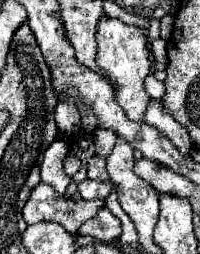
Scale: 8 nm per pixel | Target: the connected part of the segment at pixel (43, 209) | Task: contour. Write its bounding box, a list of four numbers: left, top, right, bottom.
[24,183,104,233]

